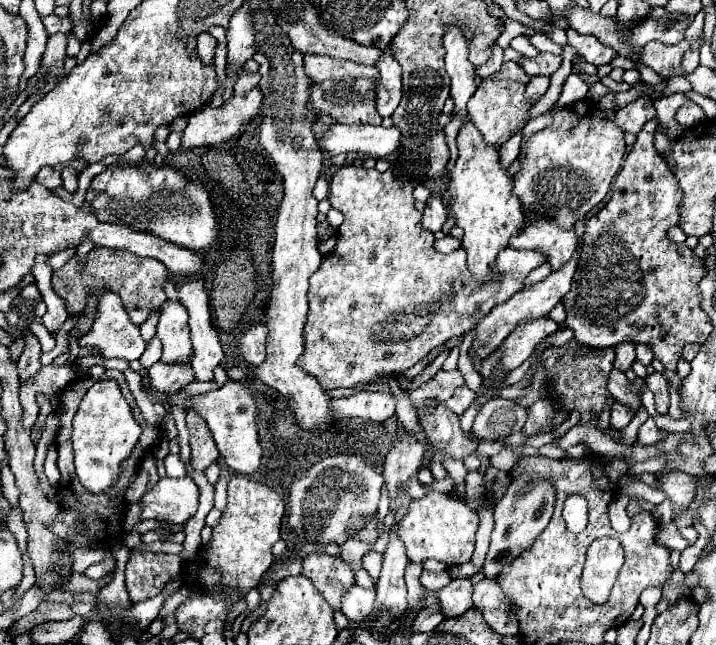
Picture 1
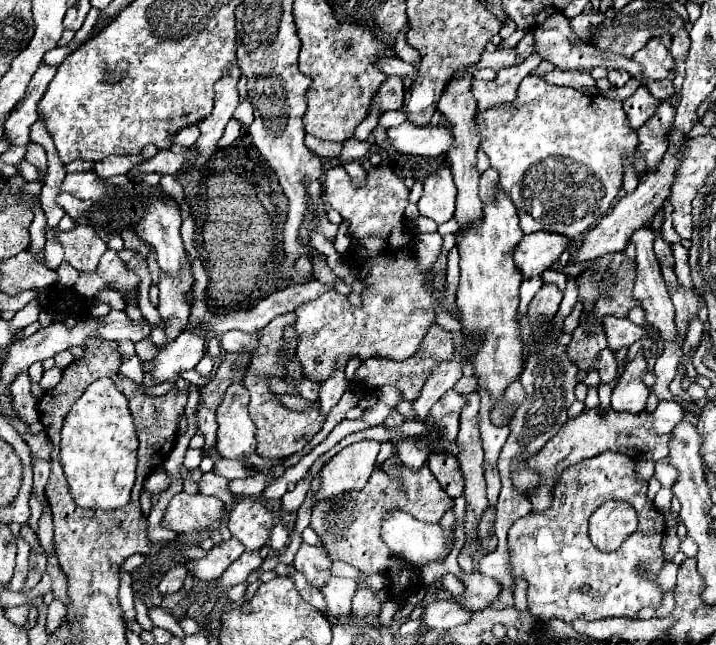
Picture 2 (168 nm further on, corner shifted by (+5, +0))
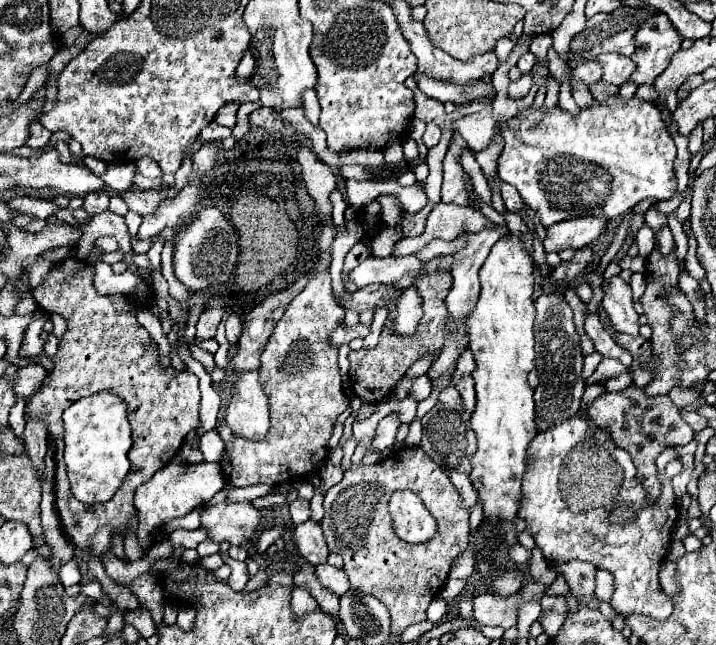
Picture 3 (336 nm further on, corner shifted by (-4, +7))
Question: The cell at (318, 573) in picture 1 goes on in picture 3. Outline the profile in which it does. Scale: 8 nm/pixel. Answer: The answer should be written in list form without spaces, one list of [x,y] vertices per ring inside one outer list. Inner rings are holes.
[[[306,521],[302,525],[296,525],[294,531],[292,531],[292,537],[294,537],[294,545],[298,549],[298,553],[310,561],[312,565],[320,565],[320,563],[326,563],[326,557],[328,557],[328,545],[324,541],[324,535],[322,535],[322,529],[316,521]]]

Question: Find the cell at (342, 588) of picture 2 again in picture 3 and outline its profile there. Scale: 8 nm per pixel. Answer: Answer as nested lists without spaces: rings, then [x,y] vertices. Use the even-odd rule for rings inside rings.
[[[324,563],[324,565],[316,567],[316,573],[318,573],[318,579],[322,581],[322,585],[328,587],[338,597],[350,589],[350,583],[346,581],[346,575],[342,573],[342,569],[336,569],[336,567]]]

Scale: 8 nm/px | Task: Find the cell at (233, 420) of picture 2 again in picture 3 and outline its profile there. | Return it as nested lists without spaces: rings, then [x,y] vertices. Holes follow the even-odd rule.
[[[258,371],[238,373],[232,403],[226,409],[226,423],[234,435],[260,441],[268,433],[268,399],[260,387]]]

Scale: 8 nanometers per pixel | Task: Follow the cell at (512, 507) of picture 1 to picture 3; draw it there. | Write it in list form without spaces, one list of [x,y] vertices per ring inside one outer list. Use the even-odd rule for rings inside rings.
[[[630,385],[628,389],[618,393],[604,393],[594,403],[590,403],[586,411],[590,421],[594,421],[598,427],[608,429],[616,445],[630,453],[636,469],[642,471],[642,477],[638,479],[646,489],[646,499],[654,503],[660,497],[662,489],[656,473],[656,457],[670,445],[686,445],[694,439],[694,429],[682,419],[680,409],[672,403],[668,395],[648,397],[640,387]]]

